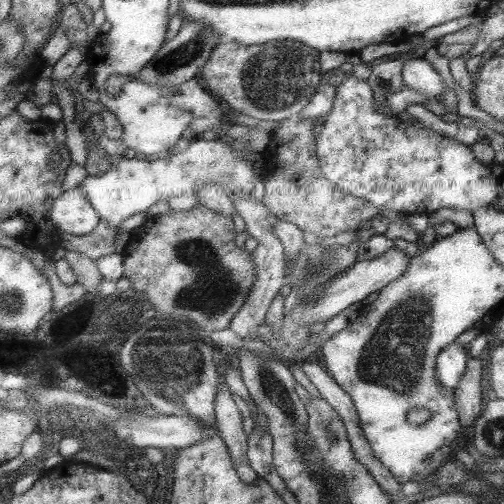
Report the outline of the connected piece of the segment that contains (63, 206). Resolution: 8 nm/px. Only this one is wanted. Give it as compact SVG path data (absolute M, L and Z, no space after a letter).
M78 186L61 192L53 200L48 218L57 233L67 232L75 236L87 234L99 221L98 214L80 194Z

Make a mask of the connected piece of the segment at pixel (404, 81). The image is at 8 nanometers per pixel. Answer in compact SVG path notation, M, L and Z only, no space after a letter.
M420 54L405 56L401 70L401 86L423 95L425 102L440 101L444 83L439 74Z

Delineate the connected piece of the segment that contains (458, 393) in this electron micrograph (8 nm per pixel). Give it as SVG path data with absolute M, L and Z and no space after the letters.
M469 356L465 370L453 389L453 403L461 428L473 426L475 419L481 414L484 403L479 385L482 367L480 358Z

